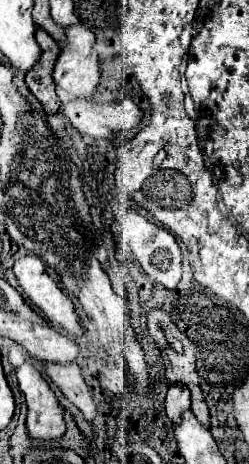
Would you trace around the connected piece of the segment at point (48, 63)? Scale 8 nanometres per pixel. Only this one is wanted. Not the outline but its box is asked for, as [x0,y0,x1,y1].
[26,29,60,115]

